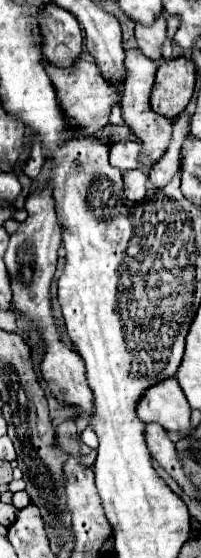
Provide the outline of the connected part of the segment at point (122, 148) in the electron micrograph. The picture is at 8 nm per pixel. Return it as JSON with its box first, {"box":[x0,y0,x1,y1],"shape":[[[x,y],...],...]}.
{"box":[110,141,142,171],"shape":[[[118,141],[110,147],[110,165],[120,171],[138,169],[142,165],[142,145],[138,141]]]}

